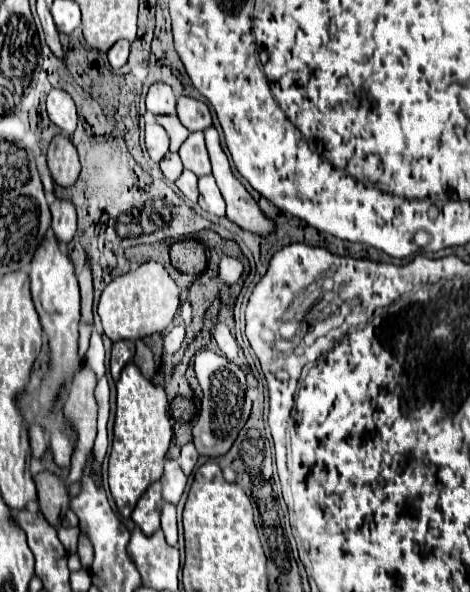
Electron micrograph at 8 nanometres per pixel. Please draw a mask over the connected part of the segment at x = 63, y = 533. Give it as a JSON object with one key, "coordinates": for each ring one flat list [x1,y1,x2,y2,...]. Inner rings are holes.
{"coordinates":[[57,528,57,536,61,540,61,544,65,546,65,550,69,554,77,552,77,540,79,540,79,528]]}

